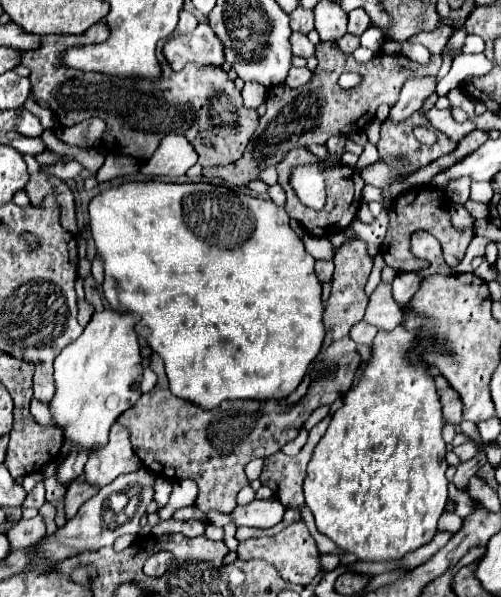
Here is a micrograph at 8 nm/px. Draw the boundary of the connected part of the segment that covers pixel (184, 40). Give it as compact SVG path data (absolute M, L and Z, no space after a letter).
M199 23L193 33L173 37L165 43L163 55L174 71L180 71L187 63L199 65L223 65L225 51L221 39L215 35L209 23Z

